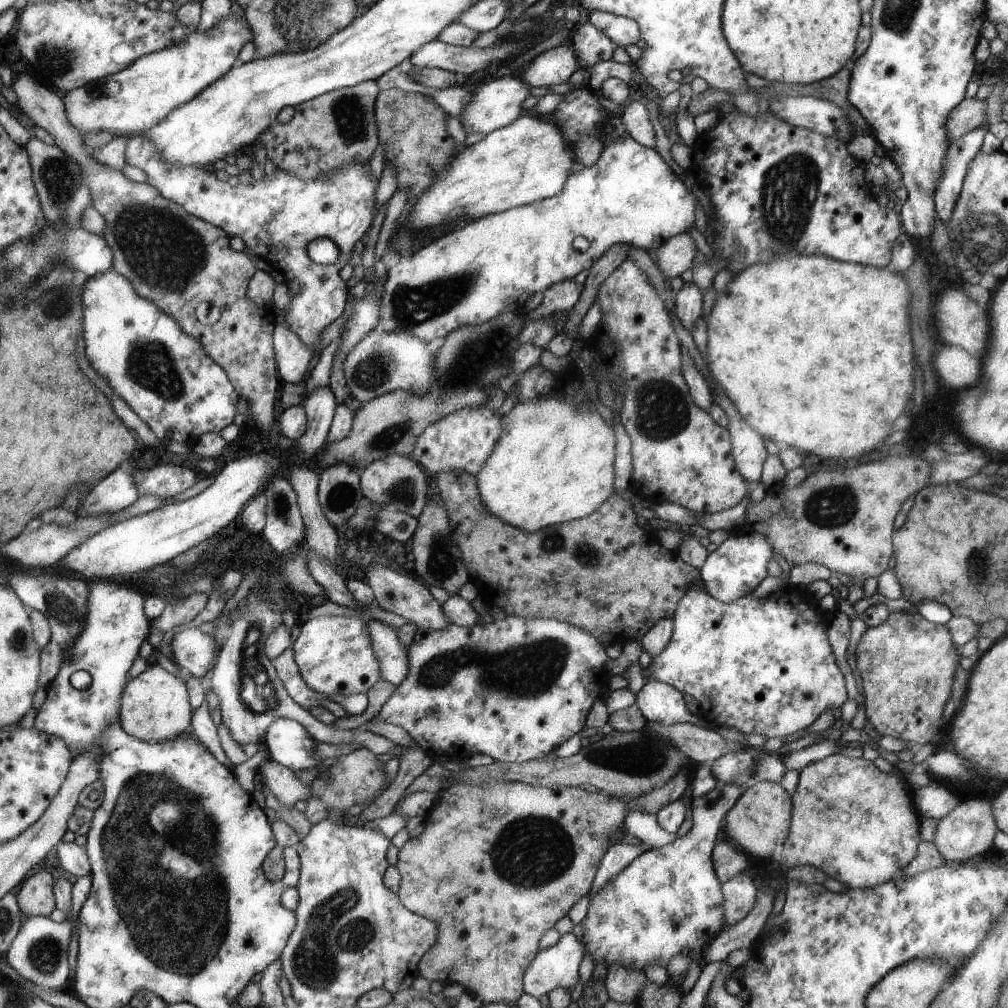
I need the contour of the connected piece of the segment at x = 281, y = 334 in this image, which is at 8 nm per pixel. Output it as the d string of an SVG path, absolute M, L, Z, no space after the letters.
M278 314L277 330L274 331L274 348L277 349L278 372L284 383L298 384L304 381L313 348L304 344L300 337L290 330L285 318Z

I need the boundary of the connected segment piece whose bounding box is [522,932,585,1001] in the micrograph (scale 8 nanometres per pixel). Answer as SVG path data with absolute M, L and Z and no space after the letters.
M568 932L551 946L540 950L522 977L525 994L546 1001L546 994L556 987L572 992L579 981L578 967L585 956L583 942Z

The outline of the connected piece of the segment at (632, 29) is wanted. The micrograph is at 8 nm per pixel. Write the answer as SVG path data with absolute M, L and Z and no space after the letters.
M592 11L589 21L606 33L618 46L630 46L640 40L639 24L628 17L606 11Z

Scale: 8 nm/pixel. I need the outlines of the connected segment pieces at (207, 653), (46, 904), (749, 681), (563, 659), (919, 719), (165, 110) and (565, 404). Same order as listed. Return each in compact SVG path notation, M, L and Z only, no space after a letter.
M197 626L176 631L167 655L181 670L190 672L194 677L204 678L211 674L220 650L214 633L205 634Z
M40 871L25 880L17 894L22 910L27 916L49 917L58 908L56 882L56 876L49 871Z
M695 583L688 587L686 594L681 598L678 603L677 611L674 613L673 618L673 635L670 642L666 645L663 652L652 659L652 664L649 666L647 673L649 676L646 680L660 681L679 690L682 694L690 694L694 696L699 702L700 714L703 718L711 721L716 727L728 726L728 728L736 728L744 734L757 734L765 736L767 739L775 737L786 737L795 732L802 731L812 725L824 710L835 710L838 706L843 706L847 701L846 694L846 678L840 672L834 652L830 648L828 636L826 636L826 610L819 607L818 601L814 600L805 588L793 586L788 584L780 590L778 600L756 600L752 598L752 594L748 594L732 604L723 603L714 596L708 594L708 591L702 584Z
M510 615L503 620L494 619L493 622L486 623L484 626L478 623L473 627L461 627L450 623L442 629L419 628L417 635L407 648L409 675L396 687L377 715L374 718L368 717L368 721L370 719L372 722L388 722L388 724L402 726L414 738L415 744L422 747L429 756L445 755L450 765L456 762L465 762L475 754L488 754L495 761L503 763L524 763L532 759L542 759L584 728L590 706L596 702L594 698L600 698L600 690L603 690L603 687L606 688L606 684L609 682L608 678L604 676L604 662L608 660L606 651L593 633L580 630L580 627L556 619L535 619Z
M891 612L880 626L868 628L858 646L857 672L864 686L867 720L881 736L904 742L932 743L942 724L942 711L953 695L958 652L953 634L944 624L932 624L918 612Z
M232 13L227 16L225 21L206 32L191 30L181 43L141 56L122 72L114 73L96 83L90 83L64 95L70 120L84 134L90 131L112 131L118 135L127 136L144 134L149 128L157 126L162 120L168 118L176 108L189 102L194 95L200 94L202 90L228 72L228 68L235 65L234 60L236 60L238 52L242 50L244 43L248 40L253 42L252 26L248 24L245 17L236 20Z
M546 397L545 399L534 399L528 402L520 401L501 419L505 421L505 434L501 436L501 439L498 439L498 444L493 450L493 454L489 456L485 466L482 467L482 470L476 476L481 499L485 507L491 512L491 515L497 516L508 525L518 527L522 532L533 533L544 527L590 516L612 496L612 492L614 492L614 456L616 456L616 450L614 450L614 442L616 442L614 428L604 420L591 402L587 405L578 406L575 405L575 402L570 397L565 399Z

